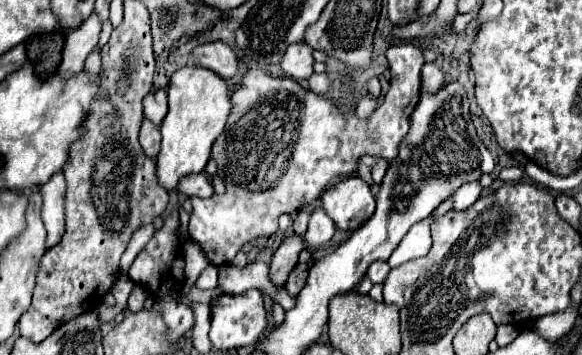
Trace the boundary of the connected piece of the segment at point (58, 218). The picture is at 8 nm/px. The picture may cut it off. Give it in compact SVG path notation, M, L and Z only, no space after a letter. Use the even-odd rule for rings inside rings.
M56 173L48 183L40 187L42 195L42 219L48 229L46 247L52 247L64 235L64 197L66 197L66 179L62 173Z

